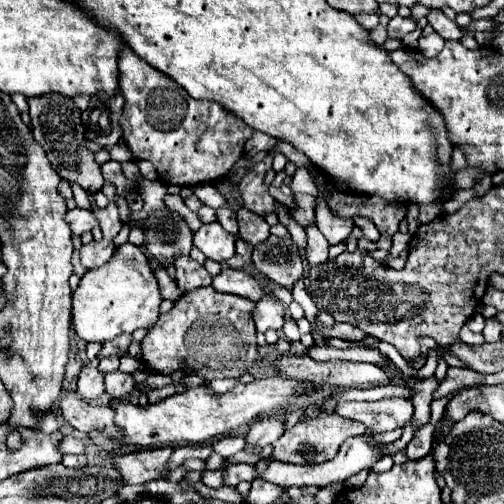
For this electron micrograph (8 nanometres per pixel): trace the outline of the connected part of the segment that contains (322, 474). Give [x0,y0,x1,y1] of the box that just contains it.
[256,434,384,486]

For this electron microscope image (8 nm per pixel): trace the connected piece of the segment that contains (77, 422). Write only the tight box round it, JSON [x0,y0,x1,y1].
[60,392,120,440]

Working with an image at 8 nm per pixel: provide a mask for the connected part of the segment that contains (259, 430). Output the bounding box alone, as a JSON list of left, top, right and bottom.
[246,416,284,448]

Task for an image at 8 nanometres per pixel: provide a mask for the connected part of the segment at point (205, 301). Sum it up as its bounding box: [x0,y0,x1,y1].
[142,286,258,380]

